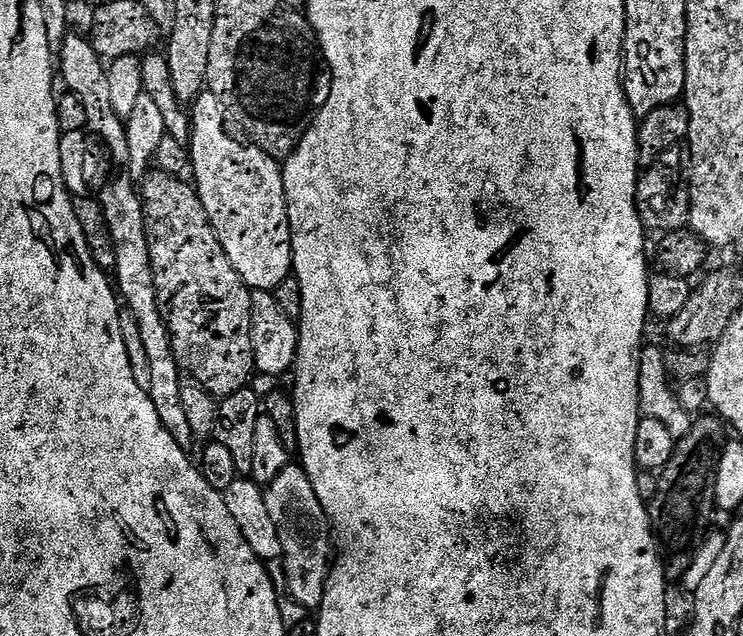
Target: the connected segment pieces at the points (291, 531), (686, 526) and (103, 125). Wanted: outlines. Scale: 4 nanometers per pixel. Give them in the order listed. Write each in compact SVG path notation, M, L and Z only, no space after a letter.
M289 462L273 481L263 489L266 511L274 522L274 527L281 539L281 557L284 562L284 584L287 595L294 603L301 603L309 610L319 609L322 598L326 594L328 569L334 559L334 537L332 526L328 523L328 515L322 510L322 502L318 502L318 494L314 494L314 486L310 486L310 478L303 466Z
M716 414L701 415L693 419L692 428L672 451L670 462L660 469L656 493L647 501L648 517L659 547L672 557L666 560L666 576L669 581L680 580L688 572L692 560L688 555L700 544L704 536L704 512L713 511L713 484L720 455L724 451L726 424Z
M69 34L64 37L62 46L58 50L58 76L64 79L64 88L82 98L82 106L86 106L88 128L97 137L104 139L106 147L112 151L112 160L120 166L127 165L130 158L127 145L127 130L125 121L118 114L114 114L114 105L110 102L110 78L105 61L94 50L89 37Z

